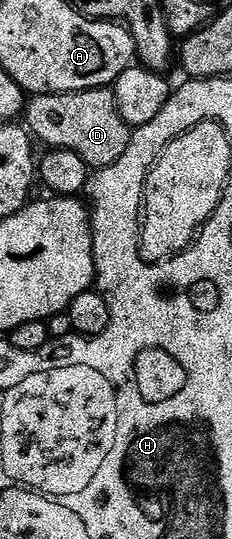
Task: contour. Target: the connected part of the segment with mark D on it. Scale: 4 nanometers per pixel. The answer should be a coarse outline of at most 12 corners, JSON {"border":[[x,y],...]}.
{"border":[[110,89],[35,95],[39,144],[92,169],[124,157],[132,130]]}

